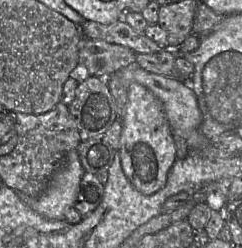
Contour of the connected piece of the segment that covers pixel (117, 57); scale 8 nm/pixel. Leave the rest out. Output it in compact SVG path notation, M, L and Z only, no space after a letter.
M82 38L78 52L79 64L85 66L88 75L99 78L136 64L137 54L133 50L103 40Z

